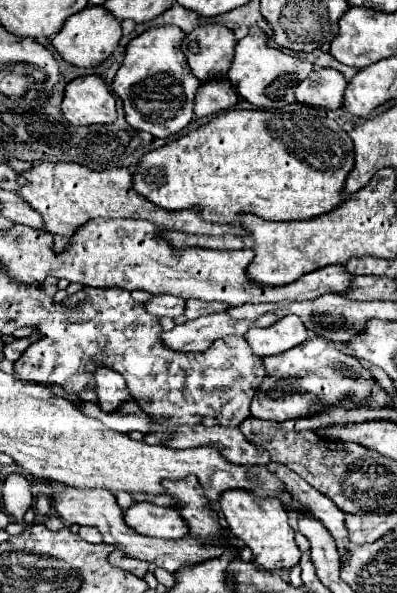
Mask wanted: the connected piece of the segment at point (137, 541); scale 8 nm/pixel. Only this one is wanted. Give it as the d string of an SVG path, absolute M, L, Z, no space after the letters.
M63 484L59 490L55 490L51 500L53 500L53 508L55 508L57 516L63 518L67 524L93 526L103 534L103 542L113 544L115 548L119 548L121 552L125 552L133 558L155 562L157 566L165 568L167 572L175 572L175 570L179 570L179 566L203 562L207 558L221 554L221 548L205 546L203 542L195 540L193 536L185 536L185 538L179 538L179 540L163 540L163 538L149 538L149 536L137 534L135 530L131 530L123 522L123 510L119 508L115 496L107 490L81 490L81 488L73 488L73 486Z

